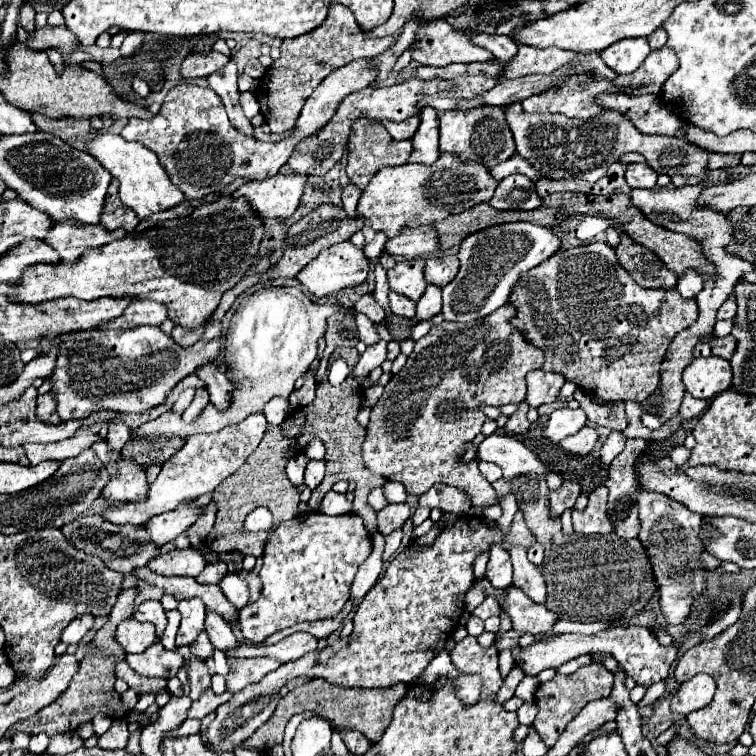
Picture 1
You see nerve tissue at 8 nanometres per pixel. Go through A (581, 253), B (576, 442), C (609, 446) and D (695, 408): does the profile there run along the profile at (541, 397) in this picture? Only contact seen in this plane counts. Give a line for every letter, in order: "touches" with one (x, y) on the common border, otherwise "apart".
A: touches (556, 372)
B: apart
C: apart
D: apart

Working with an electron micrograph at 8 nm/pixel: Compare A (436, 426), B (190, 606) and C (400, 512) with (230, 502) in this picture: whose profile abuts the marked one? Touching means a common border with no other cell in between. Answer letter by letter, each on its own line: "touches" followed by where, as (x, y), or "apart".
A: touches (363, 460)
B: apart
C: touches (376, 521)

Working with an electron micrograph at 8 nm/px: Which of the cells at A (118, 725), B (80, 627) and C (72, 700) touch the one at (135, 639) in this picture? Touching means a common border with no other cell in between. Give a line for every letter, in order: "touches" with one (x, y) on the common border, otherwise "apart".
A: apart
B: apart
C: touches (115, 638)

